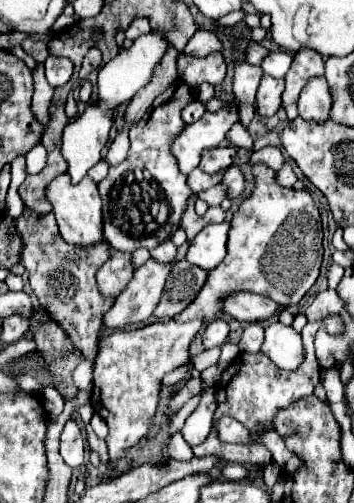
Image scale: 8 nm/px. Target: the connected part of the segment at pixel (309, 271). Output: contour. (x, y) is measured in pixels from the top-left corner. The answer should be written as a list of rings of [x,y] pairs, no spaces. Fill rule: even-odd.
[[[253,166],[253,174],[257,180],[257,186],[249,198],[243,200],[239,210],[233,216],[229,242],[227,242],[227,256],[225,260],[209,272],[209,278],[197,298],[175,318],[167,322],[155,322],[147,324],[137,330],[115,330],[99,340],[99,350],[95,356],[95,370],[93,370],[93,394],[91,404],[93,410],[107,422],[109,434],[105,438],[111,462],[125,456],[125,452],[135,446],[149,428],[149,420],[155,414],[157,408],[157,394],[161,390],[159,380],[189,362],[189,344],[195,340],[197,332],[205,322],[213,320],[217,314],[221,314],[221,298],[225,294],[233,294],[233,290],[253,290],[257,294],[271,296],[279,306],[295,306],[305,296],[305,292],[315,284],[323,260],[323,230],[321,230],[321,218],[319,210],[305,190],[291,190],[277,186],[273,178],[273,170],[267,166]]]

